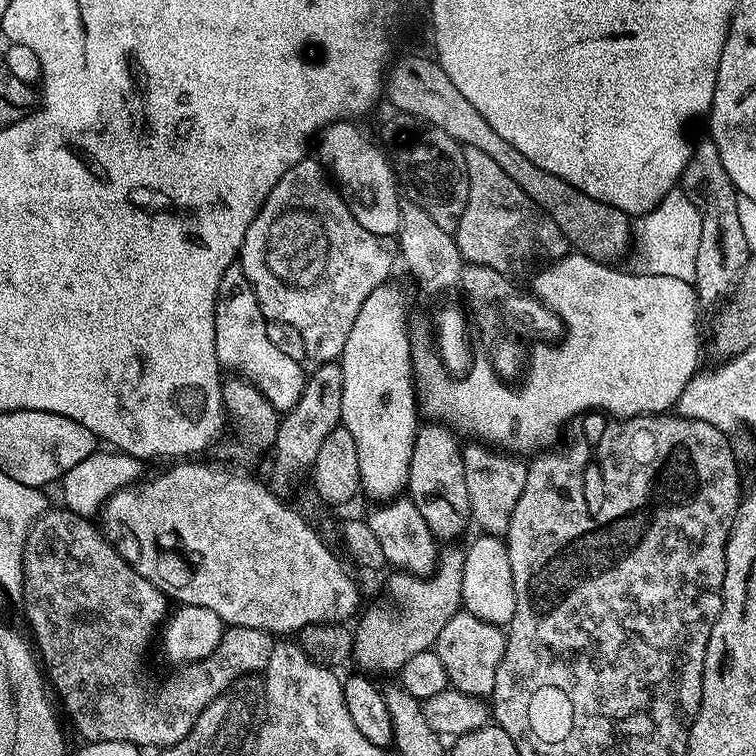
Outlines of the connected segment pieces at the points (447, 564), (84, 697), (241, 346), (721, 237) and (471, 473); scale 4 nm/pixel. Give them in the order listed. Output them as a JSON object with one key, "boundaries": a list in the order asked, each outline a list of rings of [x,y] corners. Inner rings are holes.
{"boundaries":[[[[446,546],[441,549],[441,552],[438,556],[438,563],[436,570],[429,575],[428,577],[414,575],[412,572],[402,572],[399,570],[394,570],[390,572],[390,576],[386,582],[386,588],[388,590],[388,596],[390,599],[394,600],[394,612],[388,610],[384,606],[372,606],[370,607],[364,614],[361,613],[361,616],[357,619],[358,624],[354,626],[353,629],[353,641],[352,641],[352,657],[353,663],[358,664],[361,668],[361,671],[364,671],[368,674],[377,674],[376,672],[392,672],[392,674],[397,673],[400,669],[403,668],[406,661],[409,661],[410,658],[414,657],[418,653],[429,651],[434,645],[438,638],[438,634],[442,632],[443,626],[445,626],[446,622],[450,620],[454,616],[454,614],[458,611],[461,611],[462,602],[461,602],[461,594],[462,594],[462,566],[464,565],[464,551],[459,547],[456,548],[448,548],[452,546]]],[[[57,506],[53,507],[51,510],[44,513],[44,515],[38,517],[34,522],[32,528],[29,530],[29,536],[26,538],[26,546],[24,547],[24,590],[22,593],[22,601],[24,600],[24,616],[28,619],[28,624],[32,627],[32,636],[31,639],[34,641],[35,647],[38,649],[39,659],[42,661],[43,671],[46,673],[47,679],[50,681],[51,687],[54,689],[56,687],[56,692],[60,695],[60,700],[64,703],[64,708],[68,711],[68,716],[72,719],[72,724],[74,727],[80,731],[81,741],[97,744],[98,742],[118,742],[121,740],[122,742],[130,742],[131,744],[139,746],[141,749],[147,750],[147,748],[153,748],[153,750],[159,750],[162,748],[168,748],[171,744],[178,743],[182,738],[186,738],[186,734],[190,734],[190,730],[194,726],[194,722],[198,722],[198,718],[202,714],[202,710],[206,710],[206,706],[210,702],[214,702],[214,698],[218,698],[224,691],[226,691],[232,683],[238,679],[238,677],[245,674],[260,674],[263,673],[264,667],[270,662],[270,654],[274,654],[274,646],[276,645],[276,640],[274,639],[273,633],[271,632],[263,632],[262,630],[254,630],[253,628],[249,628],[247,630],[241,631],[239,633],[240,636],[240,644],[236,640],[231,640],[231,638],[225,638],[219,643],[215,649],[213,649],[212,653],[206,657],[205,660],[198,660],[194,664],[187,665],[183,670],[177,671],[180,672],[177,676],[172,676],[169,680],[164,680],[160,685],[157,686],[156,689],[153,690],[152,696],[150,693],[144,689],[144,684],[140,681],[140,667],[144,664],[144,651],[148,648],[148,643],[152,640],[152,635],[159,633],[161,631],[162,625],[165,623],[166,617],[170,612],[170,601],[167,596],[164,595],[164,591],[160,589],[158,586],[154,586],[154,582],[150,582],[146,578],[142,578],[142,574],[138,574],[138,570],[134,570],[128,563],[126,563],[122,557],[120,557],[119,552],[117,552],[116,547],[114,547],[110,541],[108,541],[108,537],[104,535],[103,531],[99,527],[96,528],[92,525],[93,521],[89,519],[87,516],[79,516],[78,514],[74,514],[73,512],[65,510],[63,507]]],[[[239,263],[232,264],[218,282],[218,298],[214,314],[214,346],[221,369],[242,376],[255,388],[262,390],[266,398],[283,414],[289,412],[302,398],[306,379],[306,368],[301,361],[281,354],[266,334],[268,321],[260,309],[260,297],[250,286],[250,278],[240,269]]],[[[704,138],[700,145],[691,149],[684,173],[680,176],[679,187],[694,202],[698,218],[702,218],[701,248],[696,259],[696,278],[694,287],[697,301],[701,305],[719,305],[731,297],[740,275],[750,257],[746,237],[742,234],[741,219],[738,218],[738,200],[734,182],[722,166],[722,154],[710,138]]],[[[468,442],[462,448],[466,494],[470,494],[470,520],[480,527],[481,533],[503,537],[510,526],[510,514],[526,486],[528,464],[519,455],[507,450],[497,450],[483,442]]]]}

